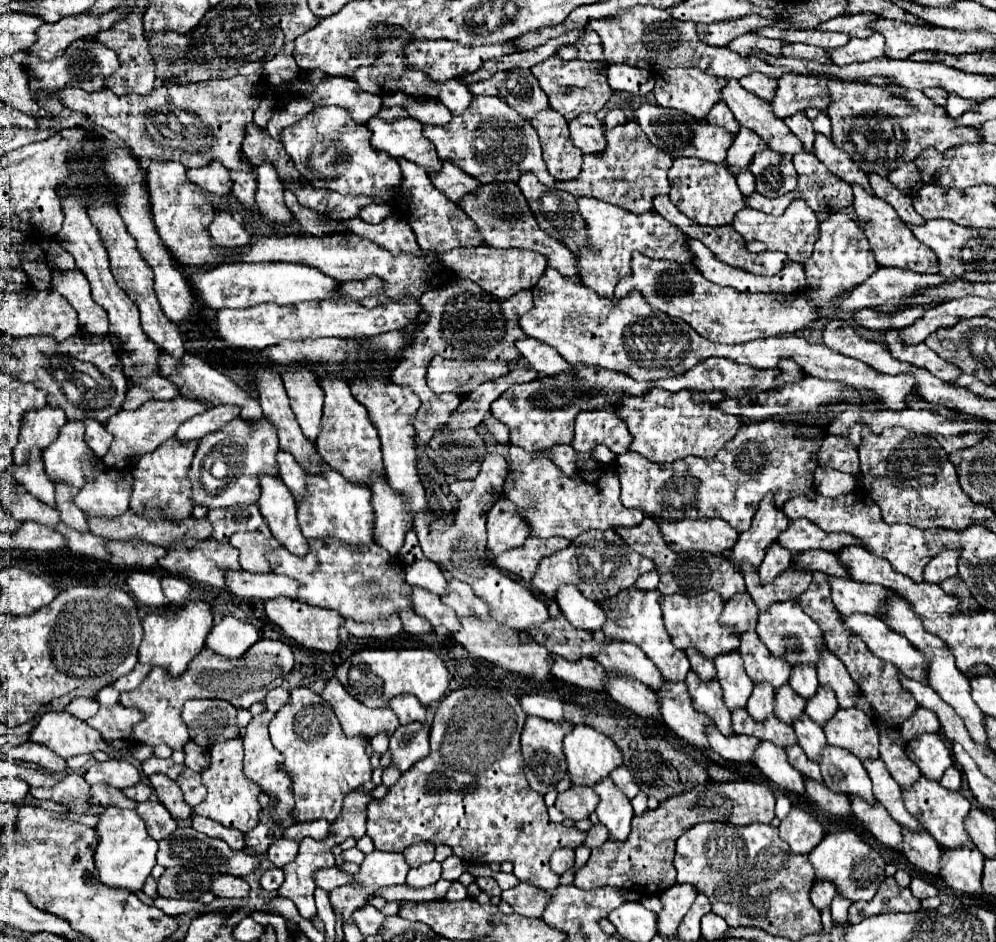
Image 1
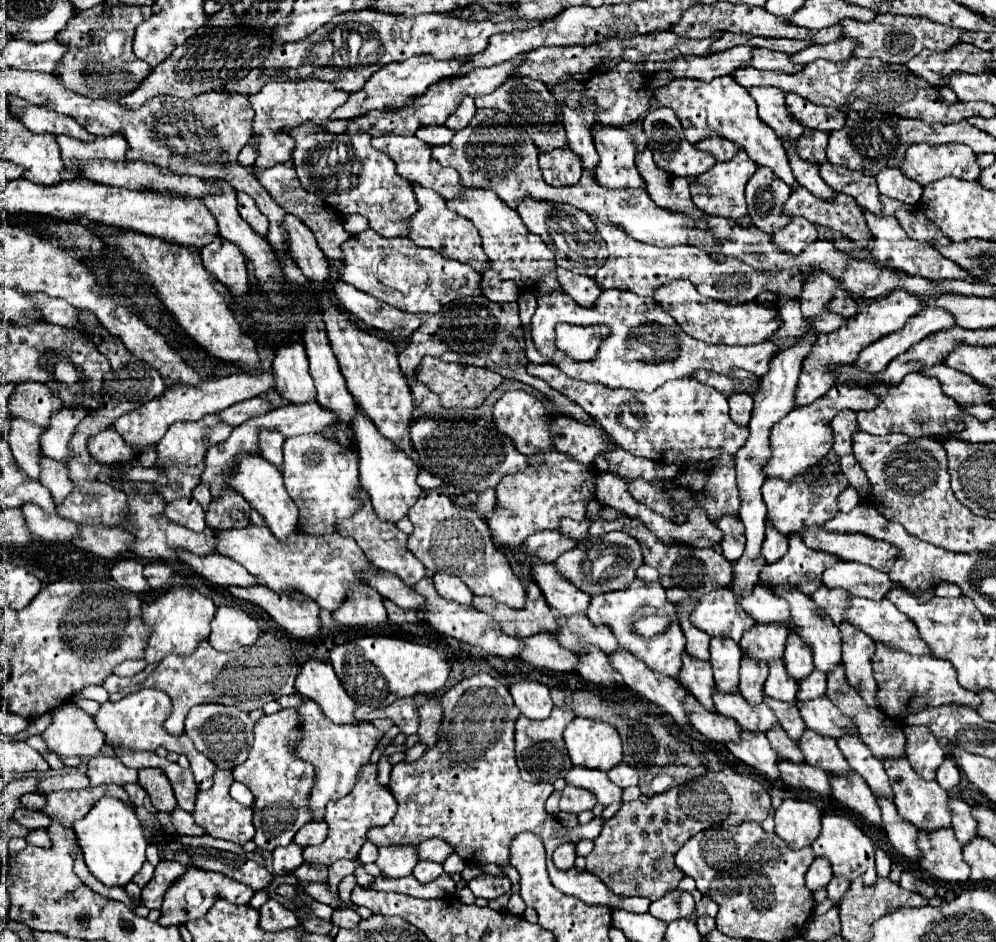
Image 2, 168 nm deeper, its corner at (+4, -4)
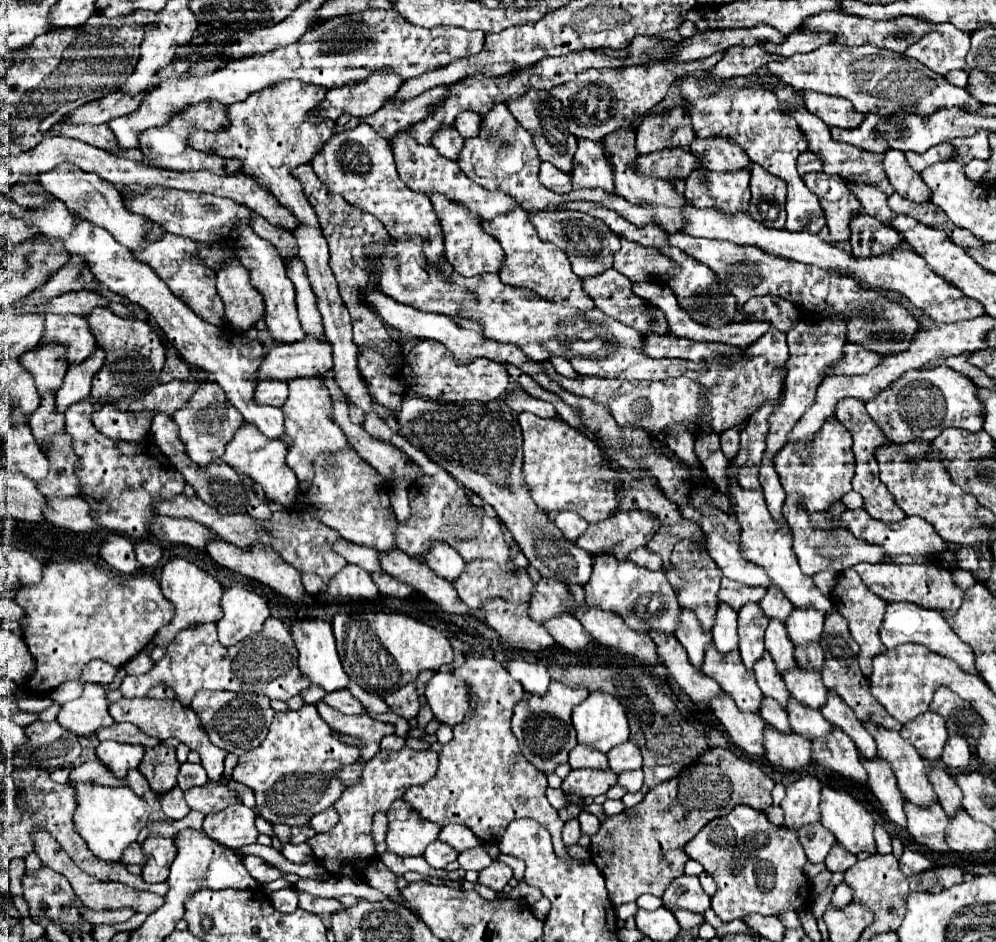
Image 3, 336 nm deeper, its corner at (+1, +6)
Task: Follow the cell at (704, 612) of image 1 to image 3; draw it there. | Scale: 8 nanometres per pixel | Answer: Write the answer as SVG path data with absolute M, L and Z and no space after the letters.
M729 578L721 580L721 590L717 594L717 600L723 604L729 604L735 612L739 612L749 602L759 602L765 596L767 590L753 590L753 586L737 584Z

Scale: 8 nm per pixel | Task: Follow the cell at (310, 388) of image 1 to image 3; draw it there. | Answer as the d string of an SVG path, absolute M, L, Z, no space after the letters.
M235 222L229 240L237 252L237 256L241 258L241 262L247 266L249 274L251 274L251 284L263 294L263 302L265 302L265 324L269 334L283 344L289 342L301 342L305 338L299 318L297 318L297 306L295 306L295 288L291 286L291 280L285 274L285 264L283 258L279 256L277 248L271 246L271 242L267 242L265 238L259 238L251 226L247 222Z

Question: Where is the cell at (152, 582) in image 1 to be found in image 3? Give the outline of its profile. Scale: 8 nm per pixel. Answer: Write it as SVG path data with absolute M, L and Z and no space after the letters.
M109 534L101 546L101 558L121 574L135 574L141 566L135 558L135 546L129 538Z

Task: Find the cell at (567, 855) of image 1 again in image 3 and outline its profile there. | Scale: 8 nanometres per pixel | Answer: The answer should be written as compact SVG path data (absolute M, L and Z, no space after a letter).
M569 820L569 822L565 824L565 828L563 828L563 844L565 844L565 846L573 846L573 844L577 844L579 836L581 836L581 832L579 832L579 822L577 822L577 820Z

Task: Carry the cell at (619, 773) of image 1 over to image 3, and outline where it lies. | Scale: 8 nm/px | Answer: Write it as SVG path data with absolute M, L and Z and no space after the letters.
M625 742L623 746L617 746L615 750L607 752L609 758L609 766L611 770L615 770L615 774L627 772L627 770L639 770L639 748L633 742Z

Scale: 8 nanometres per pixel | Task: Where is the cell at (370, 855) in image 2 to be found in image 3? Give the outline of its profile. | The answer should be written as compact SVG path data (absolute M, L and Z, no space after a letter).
M375 814L373 818L373 830L371 830L371 836L373 840L379 844L385 840L385 832L387 832L387 816L385 814Z

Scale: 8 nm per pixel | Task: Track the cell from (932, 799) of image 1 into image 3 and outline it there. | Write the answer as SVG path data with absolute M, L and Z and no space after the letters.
M863 722L865 728L871 732L871 736L875 738L875 742L879 740L879 758L883 758L889 768L893 770L895 778L897 778L897 786L903 794L905 800L909 800L911 804L915 806L921 806L921 808L927 808L931 804L937 802L937 794L933 790L933 784L929 782L929 776L927 776L927 762L923 762L923 758L919 758L917 750L905 740L899 736L899 732L893 732L893 730L883 730L883 726L875 726L875 724L869 724L869 722Z

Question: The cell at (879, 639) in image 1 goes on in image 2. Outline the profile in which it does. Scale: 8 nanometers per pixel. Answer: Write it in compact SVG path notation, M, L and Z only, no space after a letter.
M876 644L876 654L872 658L874 680L878 684L878 706L892 720L904 722L912 712L920 712L930 706L940 704L964 704L970 708L980 706L980 698L966 688L960 688L956 680L956 670L948 660L940 660L936 656L912 656L900 650L884 648L884 644Z

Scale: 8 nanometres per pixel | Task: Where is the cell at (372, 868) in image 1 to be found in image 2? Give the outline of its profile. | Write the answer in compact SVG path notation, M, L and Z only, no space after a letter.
M380 848L380 856L376 860L380 870L388 878L402 878L412 874L412 868L418 864L418 848Z

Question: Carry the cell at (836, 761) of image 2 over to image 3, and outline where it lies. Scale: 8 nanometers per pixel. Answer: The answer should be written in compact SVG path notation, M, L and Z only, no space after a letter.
M793 698L789 700L787 714L789 714L789 724L793 732L807 740L823 738L833 732L831 730L833 726L821 716L819 710L807 710L807 706L799 706L797 702L793 702Z

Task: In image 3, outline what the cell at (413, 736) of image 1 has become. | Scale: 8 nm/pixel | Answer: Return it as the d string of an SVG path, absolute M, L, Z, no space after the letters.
M451 670L435 672L435 676L427 682L425 698L433 710L433 716L447 726L461 722L469 710L467 684L455 678Z

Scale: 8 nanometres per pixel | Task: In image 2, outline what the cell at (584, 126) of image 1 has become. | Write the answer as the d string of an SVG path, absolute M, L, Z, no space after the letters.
M600 126L594 128L594 144L600 154L596 182L604 188L644 188L642 176L636 172L636 144L624 128Z

